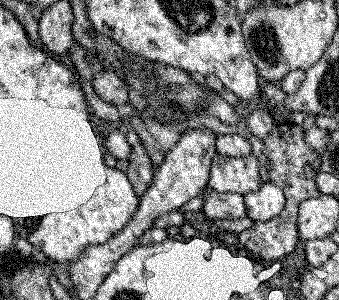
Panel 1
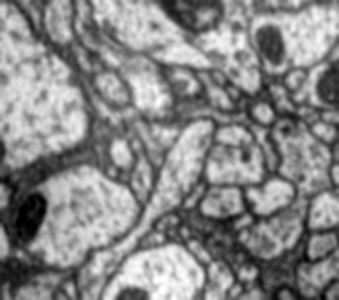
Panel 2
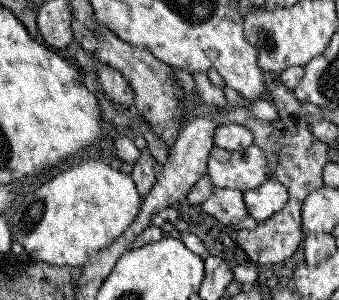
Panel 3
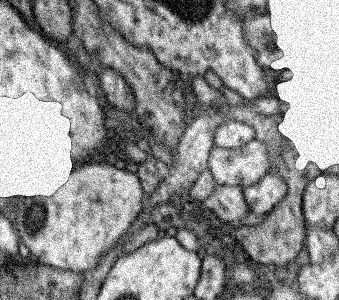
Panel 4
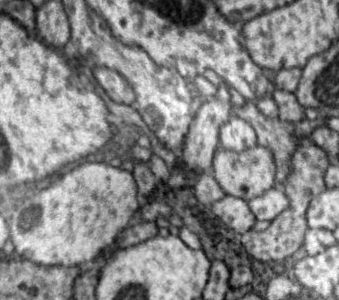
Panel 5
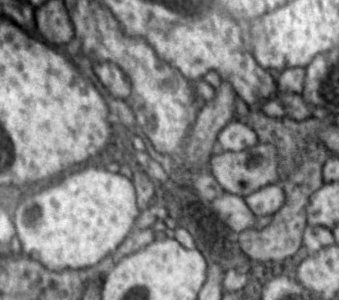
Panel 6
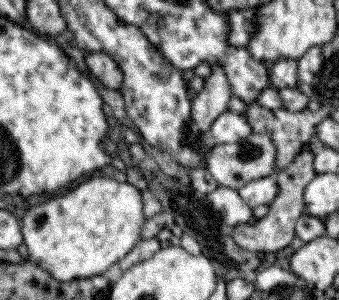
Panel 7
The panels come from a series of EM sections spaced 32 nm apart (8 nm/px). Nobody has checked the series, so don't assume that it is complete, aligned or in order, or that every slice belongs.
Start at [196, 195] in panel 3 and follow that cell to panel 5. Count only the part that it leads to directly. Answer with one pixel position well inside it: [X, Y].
[208, 191]

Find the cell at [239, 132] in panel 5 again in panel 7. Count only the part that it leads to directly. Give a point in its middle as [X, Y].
[230, 128]

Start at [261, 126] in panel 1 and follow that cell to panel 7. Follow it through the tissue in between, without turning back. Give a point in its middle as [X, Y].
[269, 99]

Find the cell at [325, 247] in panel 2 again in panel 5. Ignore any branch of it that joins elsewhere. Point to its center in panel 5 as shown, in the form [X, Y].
[317, 239]

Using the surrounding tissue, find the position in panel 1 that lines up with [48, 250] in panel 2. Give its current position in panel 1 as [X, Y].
[49, 241]

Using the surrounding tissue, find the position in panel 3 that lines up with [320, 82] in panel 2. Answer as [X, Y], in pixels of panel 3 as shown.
[319, 79]

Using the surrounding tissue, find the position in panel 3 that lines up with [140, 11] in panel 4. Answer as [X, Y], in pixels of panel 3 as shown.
[135, 9]

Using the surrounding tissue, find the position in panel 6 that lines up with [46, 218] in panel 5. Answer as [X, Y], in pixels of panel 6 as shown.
[49, 217]

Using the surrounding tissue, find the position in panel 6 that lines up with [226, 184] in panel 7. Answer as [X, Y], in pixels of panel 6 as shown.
[234, 192]

